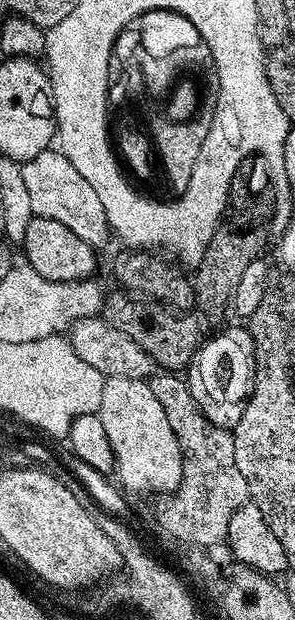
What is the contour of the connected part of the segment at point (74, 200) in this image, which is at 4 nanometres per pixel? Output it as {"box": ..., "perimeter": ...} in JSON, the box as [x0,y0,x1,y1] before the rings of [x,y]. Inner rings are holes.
{"box":[22,149,112,249],"perimeter":[[[47,149],[36,153],[36,157],[22,164],[24,182],[28,185],[28,194],[32,196],[32,209],[35,215],[48,217],[52,221],[60,221],[64,229],[72,229],[80,241],[88,241],[95,249],[102,249],[112,239],[110,222],[104,213],[104,204],[100,196],[76,173],[76,165],[62,155],[61,150]]]}

